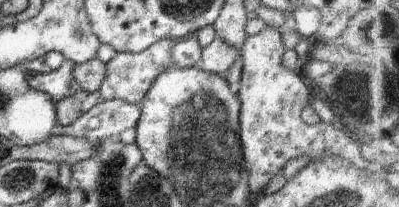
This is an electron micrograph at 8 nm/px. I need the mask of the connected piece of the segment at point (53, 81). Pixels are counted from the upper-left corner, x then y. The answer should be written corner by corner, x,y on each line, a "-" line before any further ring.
65,59
62,66
49,73
38,73
32,76
27,83
30,88
45,92
51,96
52,102
56,104
63,98
68,98
80,90
79,84
73,79
72,69
75,63

